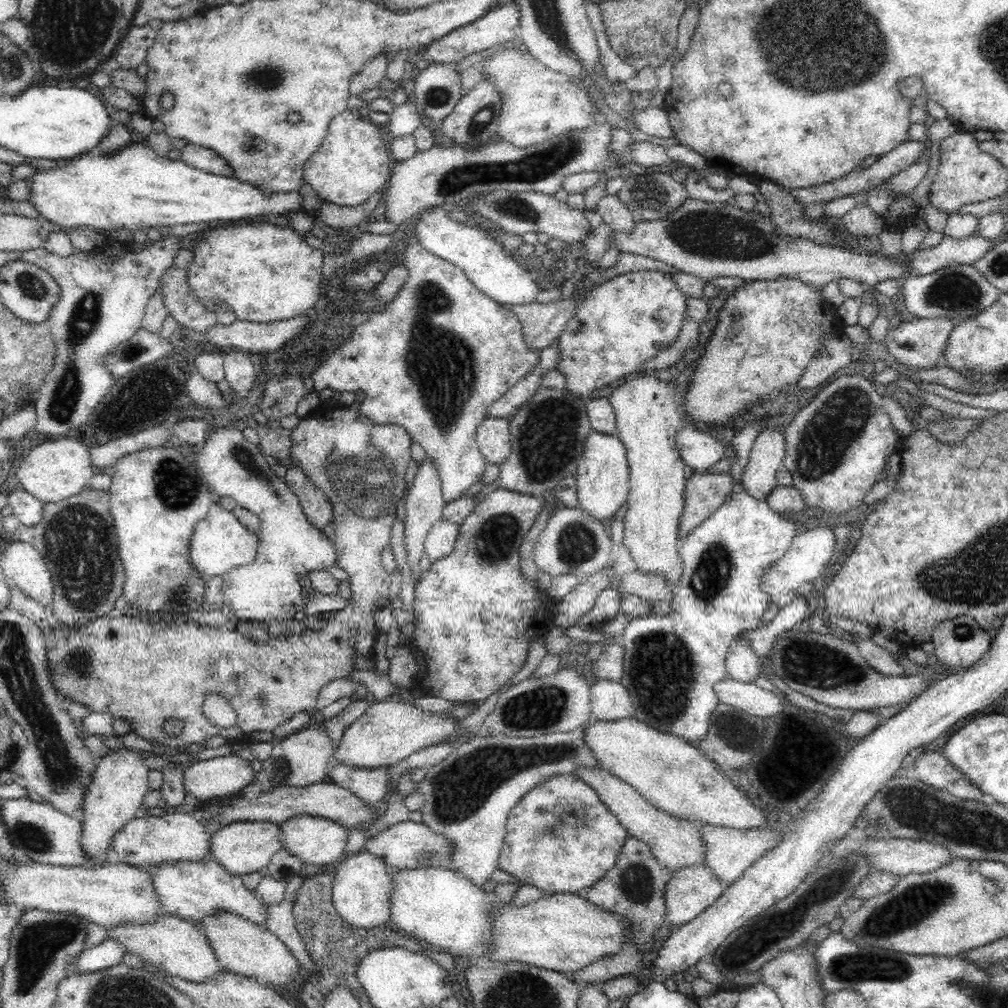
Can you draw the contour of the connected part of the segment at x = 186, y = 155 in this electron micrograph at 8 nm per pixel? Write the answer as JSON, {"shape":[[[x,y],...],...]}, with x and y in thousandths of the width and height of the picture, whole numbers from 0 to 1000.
{"shape":[[[186,142],[178,151],[180,161],[186,165],[213,175],[231,176],[226,162],[206,147]]]}

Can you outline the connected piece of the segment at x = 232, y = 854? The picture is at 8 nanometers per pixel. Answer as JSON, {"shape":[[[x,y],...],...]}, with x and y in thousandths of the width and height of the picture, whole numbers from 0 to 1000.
{"shape":[[[244,813],[211,822],[208,851],[228,867],[241,868],[257,864],[277,843],[282,842],[277,830],[277,818],[264,813]]]}

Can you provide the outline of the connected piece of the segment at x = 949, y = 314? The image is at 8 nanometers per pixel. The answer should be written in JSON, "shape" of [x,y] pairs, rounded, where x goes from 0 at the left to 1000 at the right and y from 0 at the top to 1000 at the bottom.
{"shape":[[[947,262],[918,274],[905,274],[897,280],[897,302],[906,315],[940,315],[944,316],[946,322],[967,314],[971,310],[979,309],[991,294],[991,289],[968,266],[959,262]]]}

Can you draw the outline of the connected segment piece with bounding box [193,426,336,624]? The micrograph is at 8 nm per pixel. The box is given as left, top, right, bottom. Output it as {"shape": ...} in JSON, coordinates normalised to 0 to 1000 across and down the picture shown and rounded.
{"shape":[[[221,423],[216,426],[207,424],[203,440],[197,443],[191,452],[194,463],[209,488],[214,488],[218,494],[220,492],[231,494],[236,502],[252,508],[259,516],[257,524],[259,537],[255,543],[254,554],[248,560],[228,564],[219,571],[221,574],[219,598],[221,603],[235,615],[252,617],[270,615],[280,619],[288,615],[296,605],[302,604],[303,595],[298,589],[300,583],[298,573],[306,573],[308,565],[323,566],[325,562],[333,561],[333,545],[317,525],[306,519],[294,491],[286,485],[281,475],[272,471],[272,467],[260,453],[259,445],[246,438],[240,430],[241,427],[232,424]]]}

